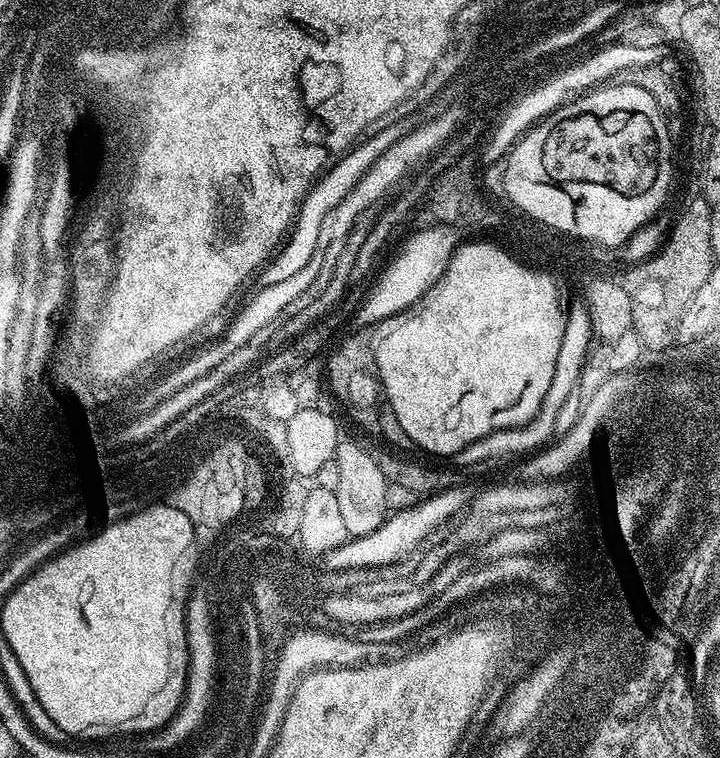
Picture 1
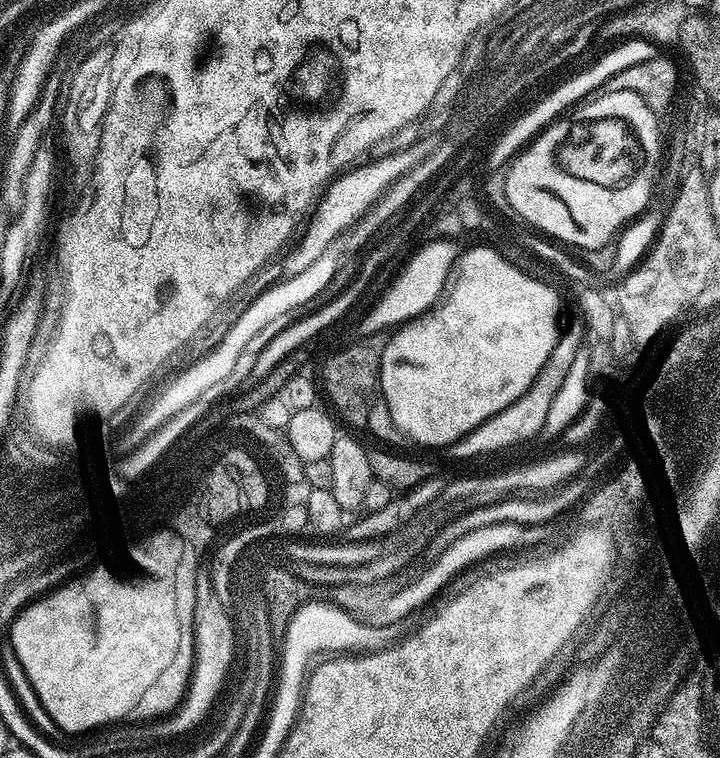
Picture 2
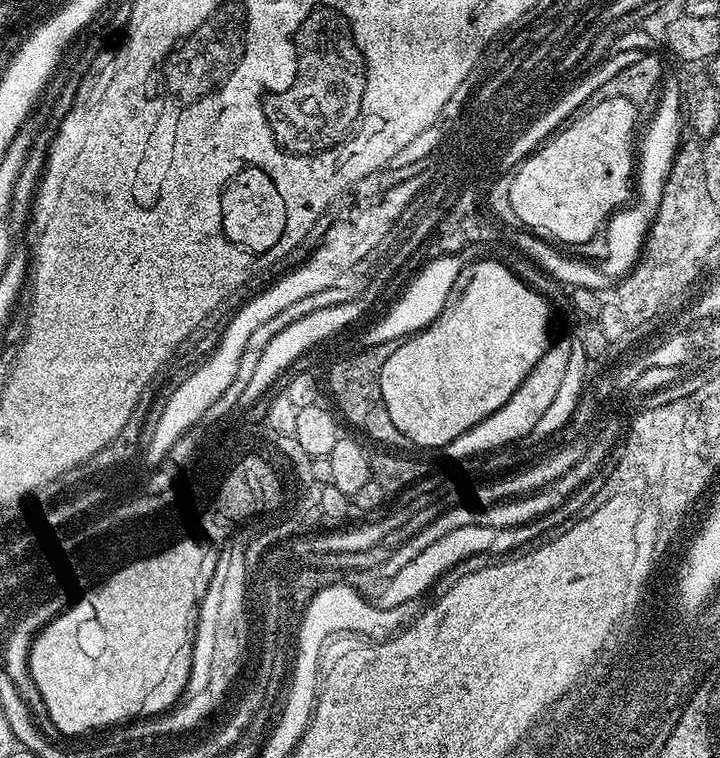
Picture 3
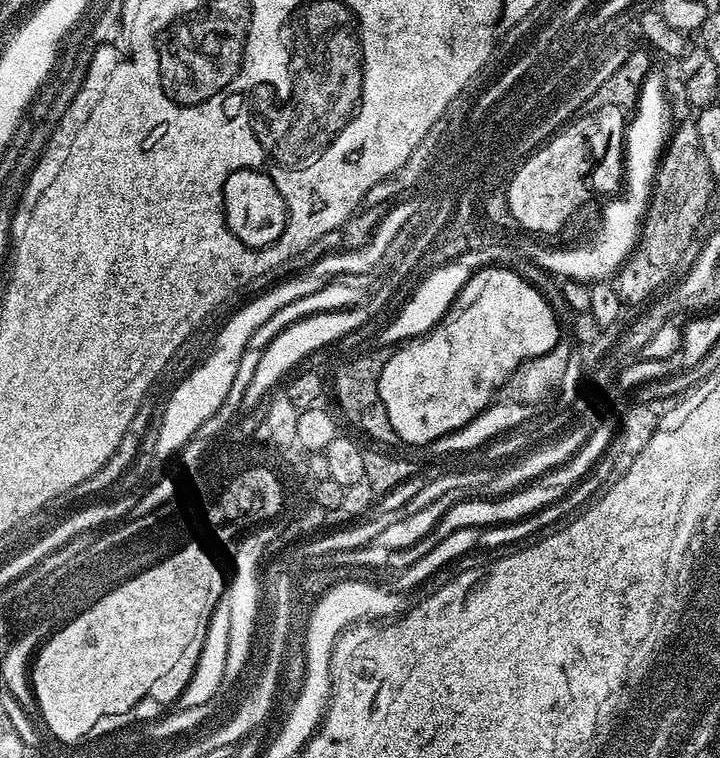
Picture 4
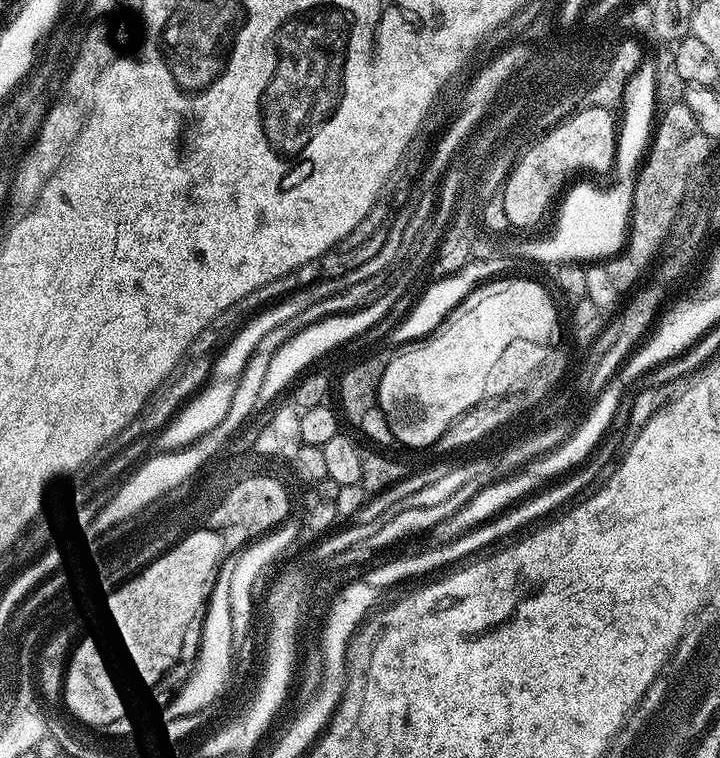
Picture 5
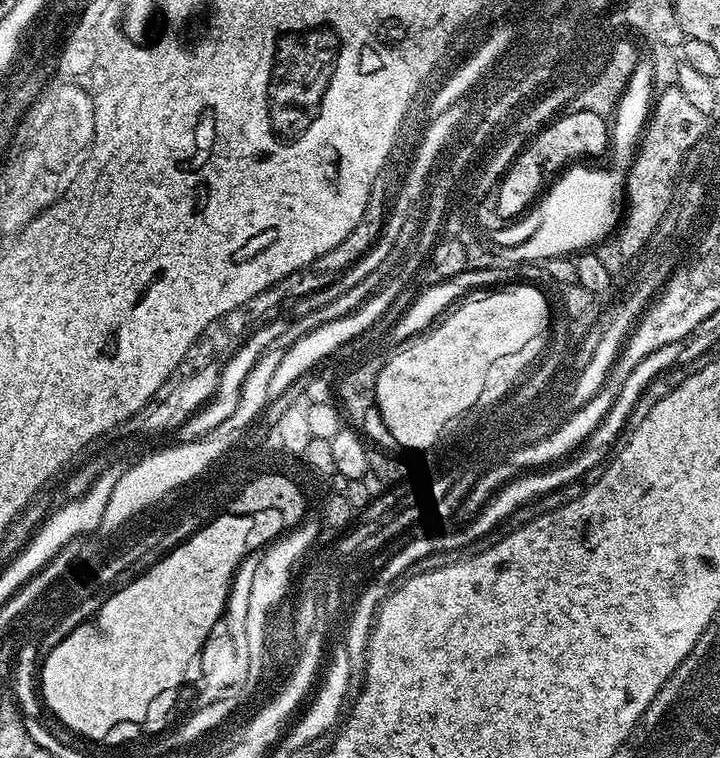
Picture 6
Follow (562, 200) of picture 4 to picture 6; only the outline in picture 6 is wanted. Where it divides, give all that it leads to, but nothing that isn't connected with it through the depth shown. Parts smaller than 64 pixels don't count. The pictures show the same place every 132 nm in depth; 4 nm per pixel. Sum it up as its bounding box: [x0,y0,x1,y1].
[497,111,610,222]

